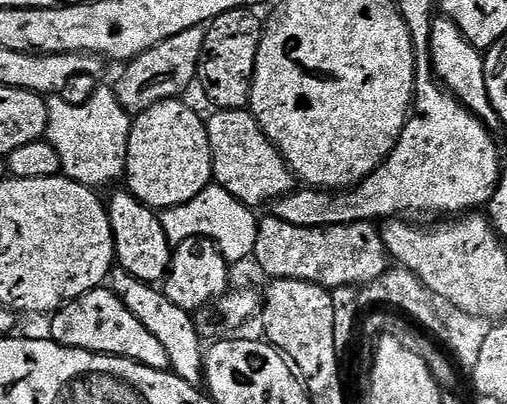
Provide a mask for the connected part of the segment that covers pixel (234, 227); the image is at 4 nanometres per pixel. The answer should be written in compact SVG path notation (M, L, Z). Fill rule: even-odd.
M214 183L207 185L197 199L189 199L189 203L181 203L177 207L162 210L159 222L165 227L165 235L177 246L185 239L207 237L223 253L228 263L243 261L252 256L257 243L257 231L260 218L255 217L256 210L252 206L238 201L229 191L225 191Z

